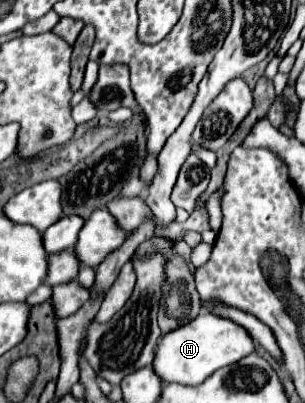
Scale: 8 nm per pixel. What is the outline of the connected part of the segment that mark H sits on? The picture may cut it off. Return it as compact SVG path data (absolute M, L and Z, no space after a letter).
M203 313L197 319L193 319L191 323L187 323L179 329L167 333L165 337L161 337L159 347L155 351L155 359L153 359L153 369L167 383L199 385L201 381L205 381L205 377L211 377L217 369L227 367L231 363L237 363L251 353L255 353L255 341L249 337L249 331L245 327L237 325L235 321L229 321L227 317L215 317L215 313Z

